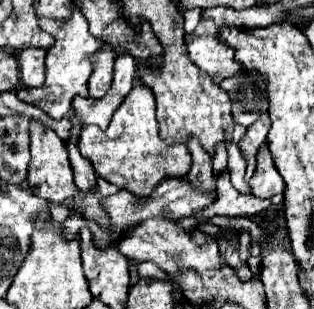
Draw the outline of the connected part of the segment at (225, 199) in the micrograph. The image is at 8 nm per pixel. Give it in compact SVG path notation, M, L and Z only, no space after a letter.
M220 174L218 178L218 198L212 206L198 210L194 216L198 220L208 220L216 214L224 216L256 216L270 206L270 200L260 200L252 194L240 194L232 182L230 174Z

